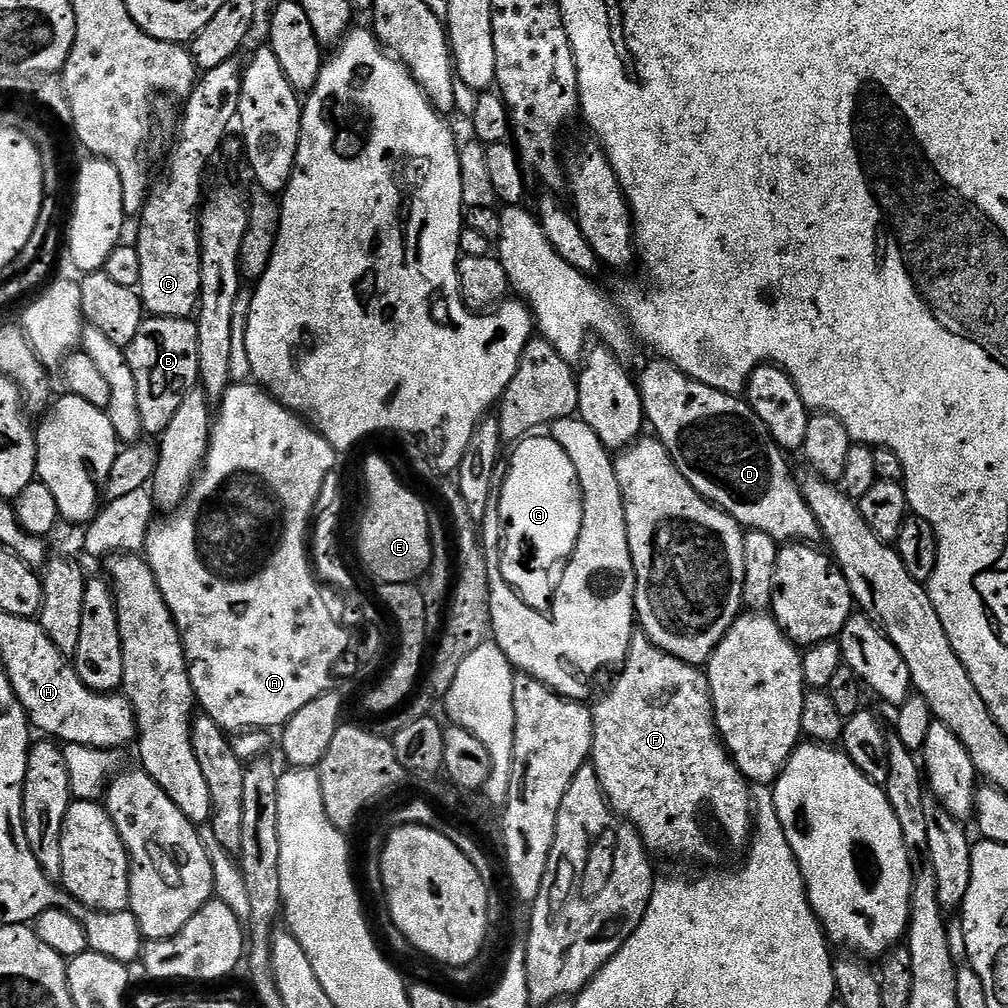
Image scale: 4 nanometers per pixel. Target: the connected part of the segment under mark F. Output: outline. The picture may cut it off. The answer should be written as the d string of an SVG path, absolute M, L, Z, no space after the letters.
M642 630L632 633L632 641L628 647L628 655L623 657L624 669L620 677L612 684L612 689L601 698L592 708L592 721L594 722L594 742L590 763L598 774L598 782L602 786L608 805L616 811L621 820L627 820L640 836L645 849L649 853L657 852L660 856L673 856L676 860L693 860L696 864L704 866L724 866L727 860L732 860L736 855L747 849L750 837L754 832L754 809L749 781L736 769L736 763L724 747L720 733L716 730L716 717L712 715L712 695L708 689L707 675L697 665L687 664L662 650Z

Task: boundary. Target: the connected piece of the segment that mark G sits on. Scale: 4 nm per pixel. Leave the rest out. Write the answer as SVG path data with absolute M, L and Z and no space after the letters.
M533 434L513 448L516 449L512 452L508 473L505 476L503 473L498 488L500 525L496 532L500 535L500 564L496 571L501 575L501 583L518 594L522 607L544 620L552 620L556 616L556 600L560 600L560 588L564 588L568 568L574 563L574 550L580 548L582 526L588 516L588 495L582 490L580 468L574 467L572 452L550 442L547 435Z

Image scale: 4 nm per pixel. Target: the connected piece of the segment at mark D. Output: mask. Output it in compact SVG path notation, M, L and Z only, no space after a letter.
M652 358L641 370L638 387L644 403L644 419L656 431L653 432L655 439L666 446L686 482L690 482L700 496L735 518L741 528L753 528L753 533L767 536L773 542L816 542L821 539L818 518L814 518L798 480L796 484L792 477L789 457L772 441L772 435L761 424L758 414L754 414L747 399L692 380L670 361L659 358Z

